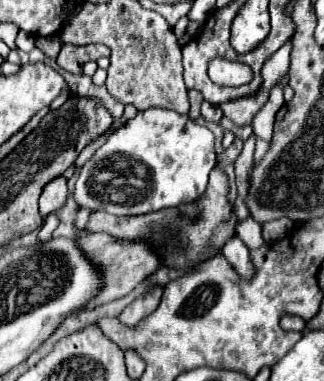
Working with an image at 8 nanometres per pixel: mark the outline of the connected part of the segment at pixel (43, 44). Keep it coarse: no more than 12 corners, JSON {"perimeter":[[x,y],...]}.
{"perimeter":[[57,34],[35,38],[35,46],[51,58],[57,57],[62,42]]}

